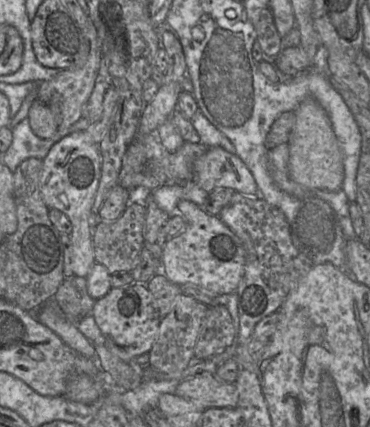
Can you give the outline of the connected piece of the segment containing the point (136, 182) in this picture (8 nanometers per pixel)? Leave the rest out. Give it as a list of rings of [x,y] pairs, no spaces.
[[[156,132],[137,135],[129,144],[119,173],[119,184],[126,189],[145,187],[154,190],[174,183],[171,178],[193,180],[193,163],[210,147],[201,143],[185,142],[174,152],[169,152],[159,141]]]

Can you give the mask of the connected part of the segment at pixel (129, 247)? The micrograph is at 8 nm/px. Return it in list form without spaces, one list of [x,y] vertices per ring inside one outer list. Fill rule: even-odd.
[[[131,202],[122,215],[114,221],[98,223],[92,231],[95,262],[103,265],[110,274],[131,272],[138,264],[144,248],[143,229],[146,210],[142,204]]]

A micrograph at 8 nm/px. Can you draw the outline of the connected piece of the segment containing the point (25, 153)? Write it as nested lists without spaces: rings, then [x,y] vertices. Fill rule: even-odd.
[[[27,118],[10,128],[13,135],[12,143],[7,151],[2,154],[1,163],[12,172],[25,159],[33,157],[42,161],[48,154],[51,146],[44,146],[44,141],[47,141],[47,138],[37,137]]]

